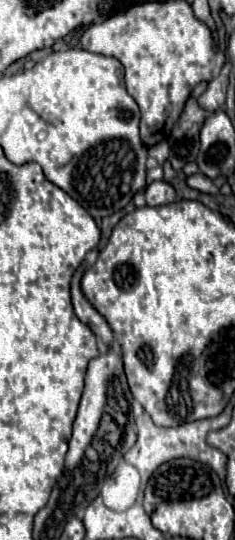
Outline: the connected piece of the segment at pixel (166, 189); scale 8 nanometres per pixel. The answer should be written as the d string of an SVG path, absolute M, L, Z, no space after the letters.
M154 181L146 187L146 203L150 207L158 207L158 205L168 205L176 201L176 193L174 187L164 183L164 181Z

